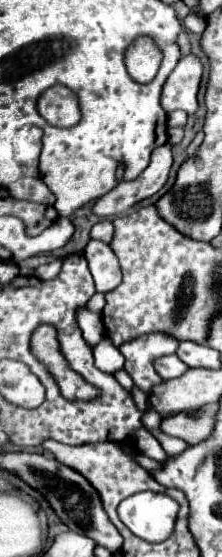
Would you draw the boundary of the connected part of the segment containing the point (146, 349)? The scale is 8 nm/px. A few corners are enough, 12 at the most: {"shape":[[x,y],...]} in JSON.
{"shape":[[152,332],[118,350],[134,384],[150,394],[162,378],[152,362],[174,354],[178,340]]}

